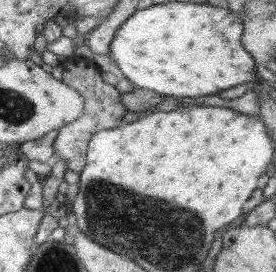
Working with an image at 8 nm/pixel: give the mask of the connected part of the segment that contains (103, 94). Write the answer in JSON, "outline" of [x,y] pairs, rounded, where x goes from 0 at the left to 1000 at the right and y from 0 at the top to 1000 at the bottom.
{"outline":[[[225,243],[225,298],[246,313],[246,324],[272,331],[297,360],[304,360],[304,408],[264,449],[228,460],[214,474],[214,489],[196,518],[196,585],[214,581],[239,599],[243,629],[290,636],[312,603],[312,574],[319,522],[333,496],[373,474],[406,474],[431,463],[460,415],[457,390],[435,375],[438,342],[409,313],[380,305],[362,283],[362,257],[348,250],[297,254],[275,261],[275,250],[246,257]]]}

